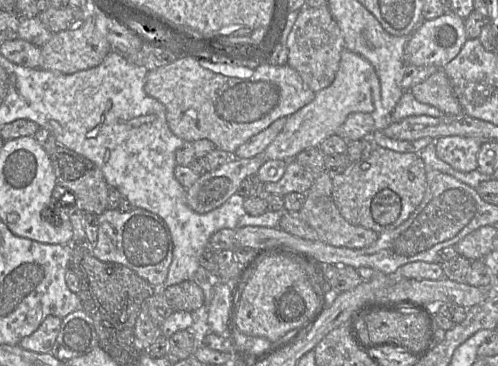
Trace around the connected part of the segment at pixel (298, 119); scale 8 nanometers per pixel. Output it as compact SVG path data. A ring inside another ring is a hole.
M344 48L333 82L316 92L310 103L287 117L283 129L264 150L263 156L267 160L295 160L300 152L318 147L324 139L336 134L349 114L354 112L371 114L380 105L380 101L380 82L373 66L359 54Z

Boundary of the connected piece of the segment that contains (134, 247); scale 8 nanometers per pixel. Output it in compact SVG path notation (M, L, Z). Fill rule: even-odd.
M141 208L130 212L106 210L98 216L98 238L92 254L102 262L121 264L136 272L157 290L163 288L173 259L173 241L166 222Z

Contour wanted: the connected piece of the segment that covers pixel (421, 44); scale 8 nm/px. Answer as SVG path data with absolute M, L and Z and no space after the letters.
M450 10L438 18L423 20L404 49L404 65L444 66L455 58L467 40L464 19Z

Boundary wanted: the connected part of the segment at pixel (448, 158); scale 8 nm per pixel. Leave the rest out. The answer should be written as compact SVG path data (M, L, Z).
M444 136L435 140L437 157L461 172L478 168L478 153L482 144L463 136Z

